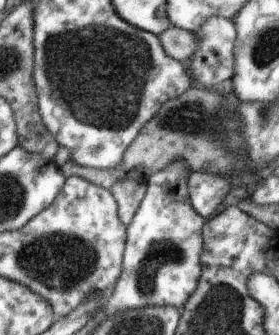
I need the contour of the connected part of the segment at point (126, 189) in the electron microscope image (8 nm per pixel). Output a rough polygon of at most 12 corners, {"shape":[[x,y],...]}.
{"shape":[[120,180],[109,188],[127,226],[143,198],[144,183]]}

